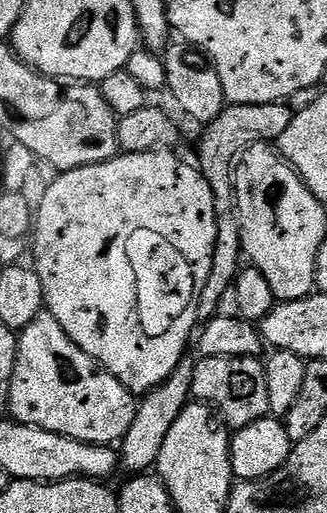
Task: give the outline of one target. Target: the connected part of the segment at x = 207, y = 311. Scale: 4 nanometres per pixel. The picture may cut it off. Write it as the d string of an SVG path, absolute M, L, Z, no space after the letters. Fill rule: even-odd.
M273 102L272 104L240 104L239 106L227 105L226 109L216 116L216 120L205 123L202 139L198 142L198 159L196 165L202 171L204 180L208 180L208 188L212 188L214 197L214 211L216 212L216 244L214 245L214 255L212 256L212 272L208 272L208 280L200 292L198 301L198 317L202 320L209 320L219 313L222 301L227 301L231 293L234 281L238 278L240 263L243 261L242 233L238 227L238 215L236 213L236 199L234 196L234 172L232 167L237 163L239 154L252 144L264 142L267 144L277 143L280 136L284 136L288 124L292 124L295 111L291 110L286 102Z

